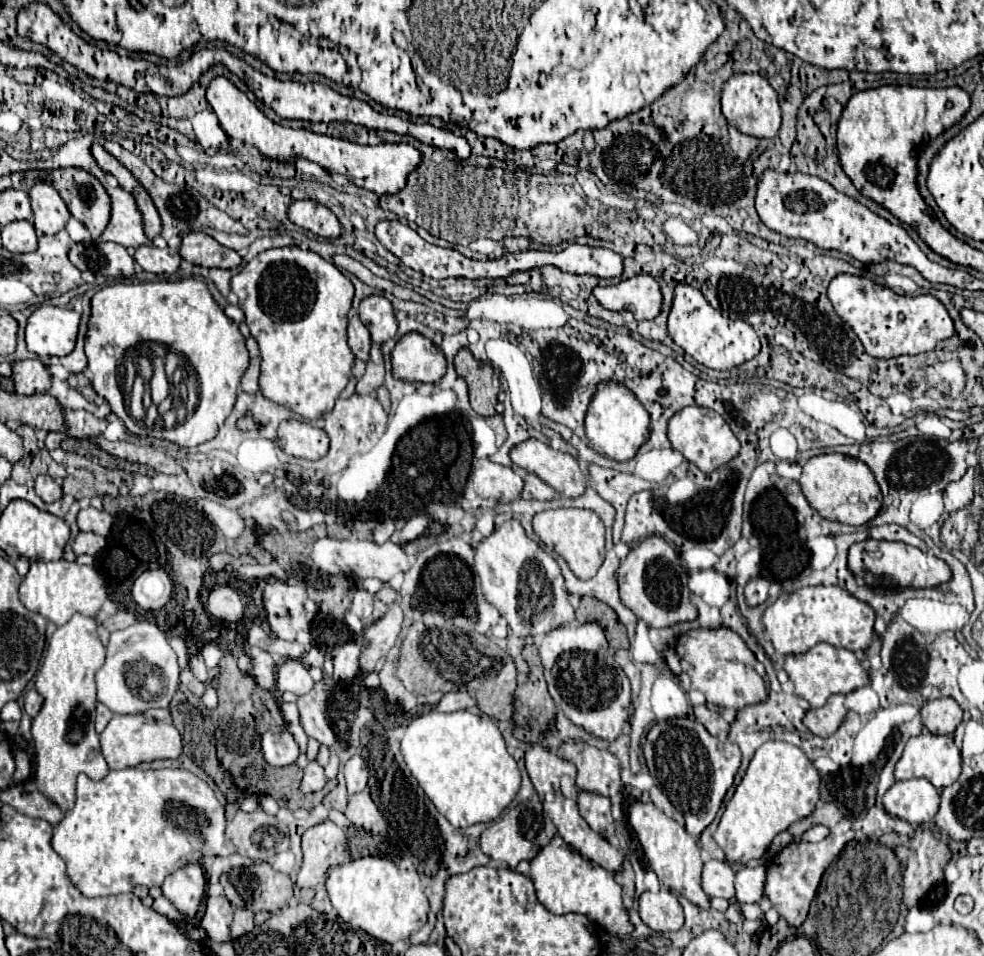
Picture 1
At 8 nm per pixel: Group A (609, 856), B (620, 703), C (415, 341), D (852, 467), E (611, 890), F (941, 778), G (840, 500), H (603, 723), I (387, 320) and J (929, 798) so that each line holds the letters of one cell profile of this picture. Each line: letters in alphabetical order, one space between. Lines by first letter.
A
B H
C
D G
E
F
I
J

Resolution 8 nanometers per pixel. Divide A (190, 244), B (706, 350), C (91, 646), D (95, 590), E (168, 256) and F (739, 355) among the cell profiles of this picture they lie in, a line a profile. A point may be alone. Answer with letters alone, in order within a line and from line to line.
A
B F
C
D
E

